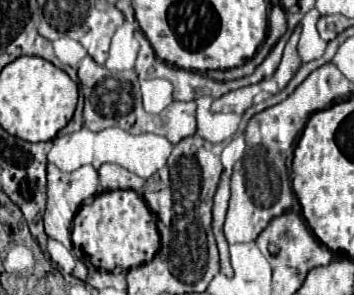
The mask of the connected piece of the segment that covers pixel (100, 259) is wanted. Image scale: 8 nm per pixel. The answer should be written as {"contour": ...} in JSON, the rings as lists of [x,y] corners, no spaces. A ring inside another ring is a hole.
{"contour":[[[106,191],[98,193],[90,203],[84,203],[76,213],[72,223],[72,243],[78,259],[86,265],[104,271],[128,271],[148,263],[156,255],[160,233],[156,227],[156,215],[148,209],[144,199],[136,195],[136,191]]]}

